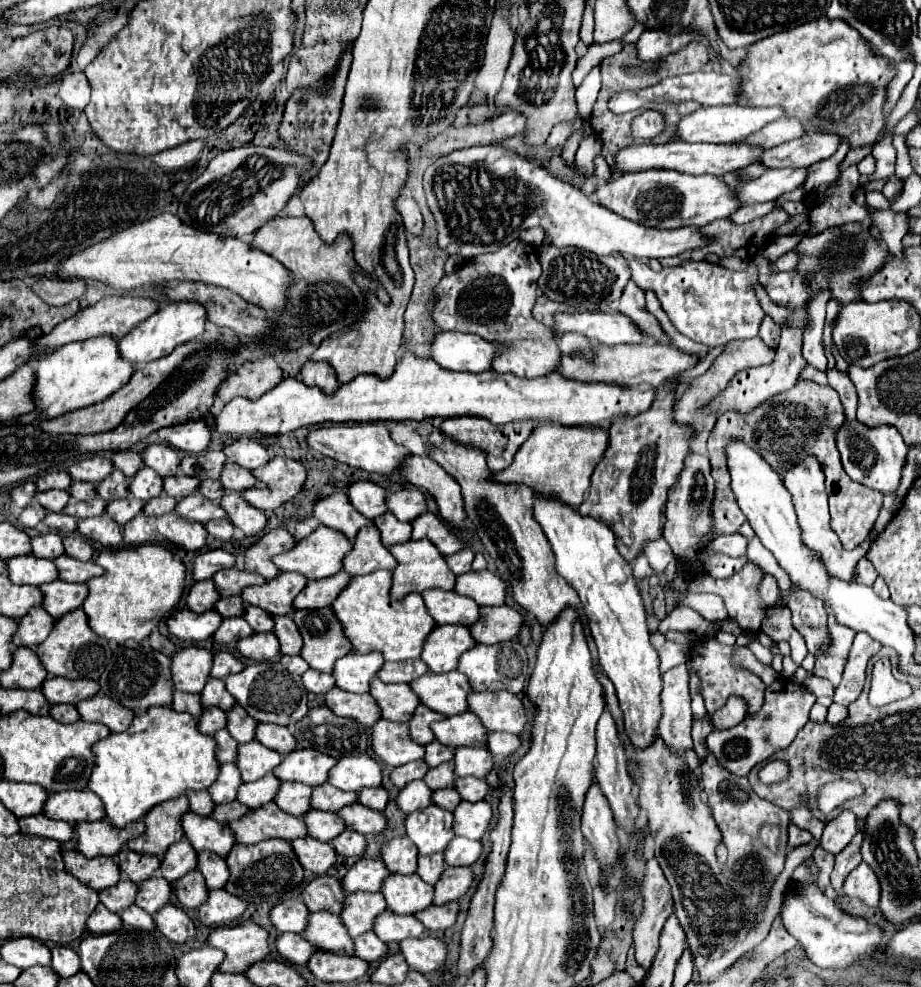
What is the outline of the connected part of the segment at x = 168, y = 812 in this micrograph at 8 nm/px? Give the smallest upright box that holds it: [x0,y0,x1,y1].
[127,796,188,856]

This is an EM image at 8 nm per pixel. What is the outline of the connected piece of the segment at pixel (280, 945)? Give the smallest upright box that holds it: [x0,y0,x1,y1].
[276,932,316,964]

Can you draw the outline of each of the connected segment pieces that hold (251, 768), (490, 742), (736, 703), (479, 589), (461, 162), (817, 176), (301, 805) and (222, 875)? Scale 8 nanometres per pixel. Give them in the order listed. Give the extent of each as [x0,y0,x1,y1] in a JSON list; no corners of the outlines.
[[236,740,282,782],[486,732,520,758],[710,696,746,730],[454,570,506,606],[424,144,714,260],[803,140,850,194],[274,782,312,816],[196,852,228,888]]

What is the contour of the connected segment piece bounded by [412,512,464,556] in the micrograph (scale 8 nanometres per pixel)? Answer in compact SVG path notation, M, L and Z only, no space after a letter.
M430 512L420 514L412 522L412 540L422 540L422 538L428 538L444 556L464 548L464 544L454 536L452 528Z

